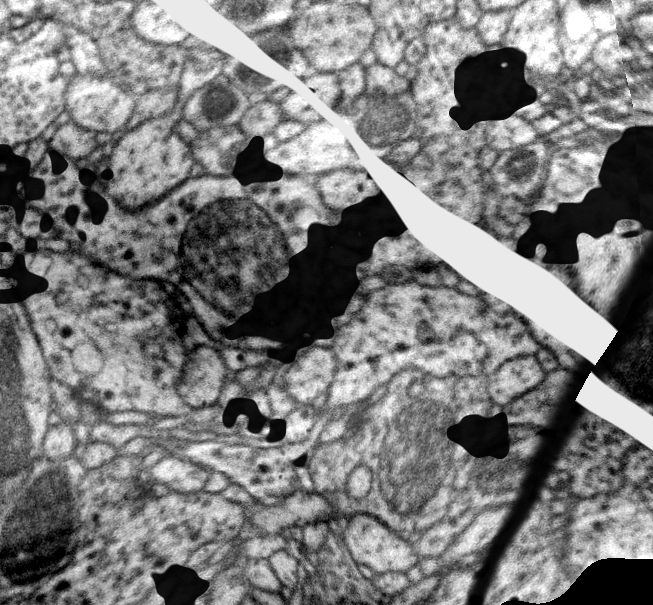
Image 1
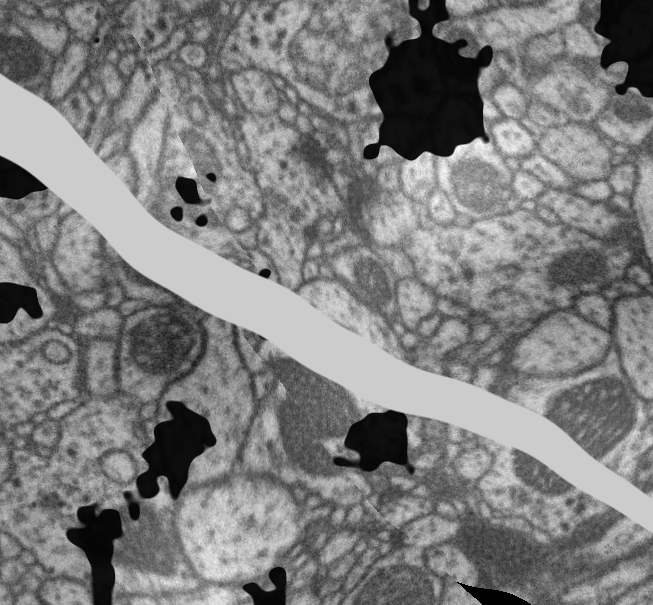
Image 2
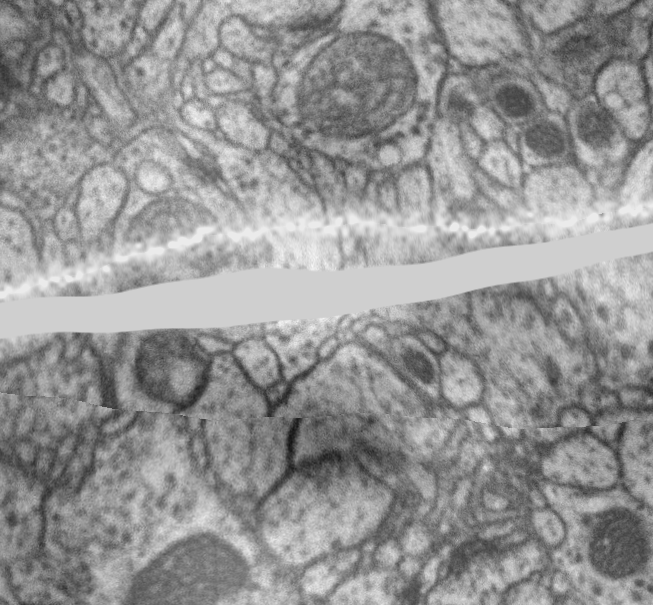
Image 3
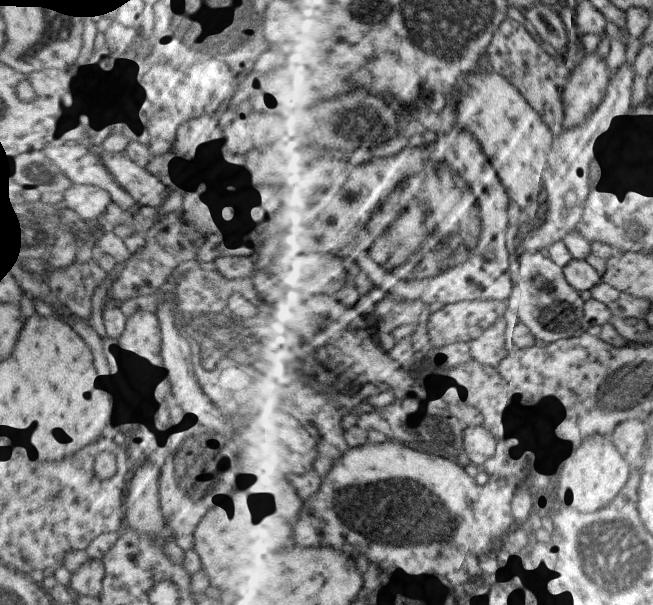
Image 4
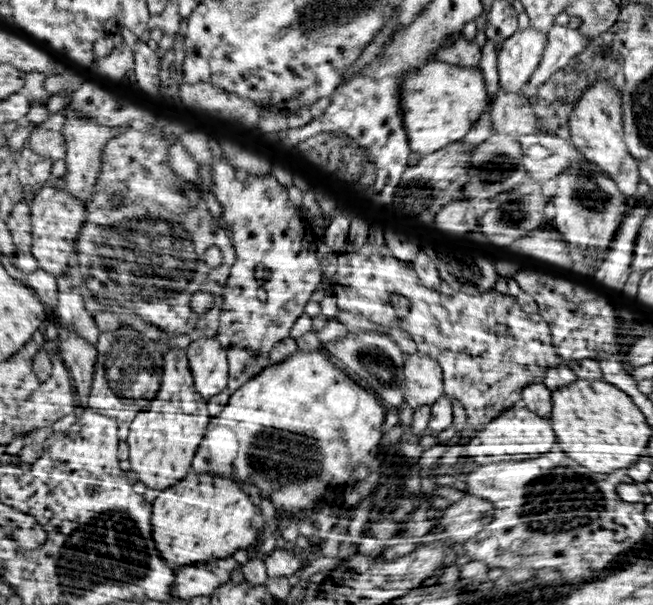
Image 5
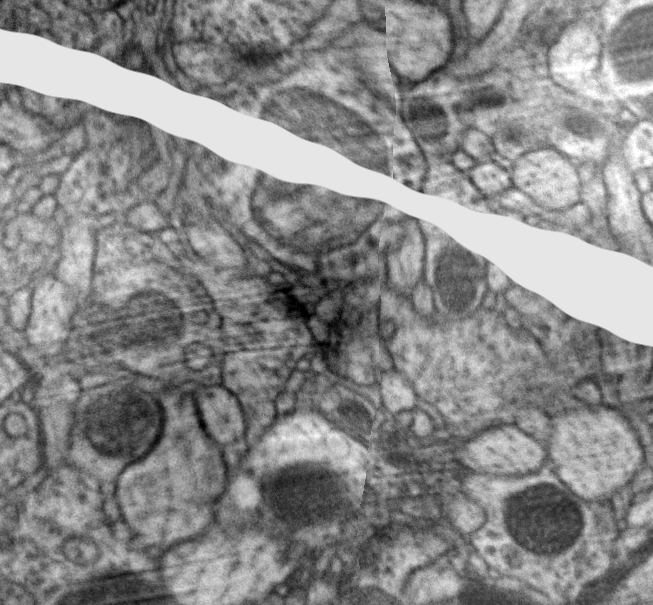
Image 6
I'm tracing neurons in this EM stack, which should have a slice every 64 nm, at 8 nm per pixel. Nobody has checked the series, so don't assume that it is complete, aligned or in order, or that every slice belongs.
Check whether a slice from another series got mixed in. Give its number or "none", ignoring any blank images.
none

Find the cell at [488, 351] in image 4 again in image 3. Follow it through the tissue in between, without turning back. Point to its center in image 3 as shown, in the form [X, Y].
[414, 190]

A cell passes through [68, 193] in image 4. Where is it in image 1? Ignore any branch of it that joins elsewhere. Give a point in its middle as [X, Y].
[259, 571]

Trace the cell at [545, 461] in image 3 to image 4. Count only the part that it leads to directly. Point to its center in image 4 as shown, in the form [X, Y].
[594, 476]

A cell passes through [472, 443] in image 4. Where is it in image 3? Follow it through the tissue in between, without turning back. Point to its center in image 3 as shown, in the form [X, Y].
[464, 377]

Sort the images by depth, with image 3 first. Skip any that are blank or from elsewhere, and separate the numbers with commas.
3, 1, 5, 6, 2, 4

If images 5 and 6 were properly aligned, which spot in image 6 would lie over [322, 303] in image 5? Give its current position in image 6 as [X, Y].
[314, 362]

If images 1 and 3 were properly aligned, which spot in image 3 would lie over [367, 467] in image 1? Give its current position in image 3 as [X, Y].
[166, 187]

